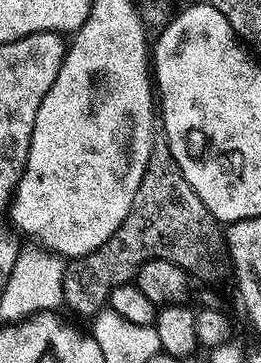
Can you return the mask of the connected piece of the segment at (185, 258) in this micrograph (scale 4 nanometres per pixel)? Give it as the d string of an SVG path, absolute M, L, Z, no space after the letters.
M165 142L152 147L141 186L137 186L133 206L121 226L117 226L113 235L97 246L97 250L74 257L64 267L64 305L79 316L93 318L104 311L111 292L117 290L117 286L132 283L138 277L139 267L150 260L180 264L196 281L223 280L229 276L224 229L205 202L197 198Z

